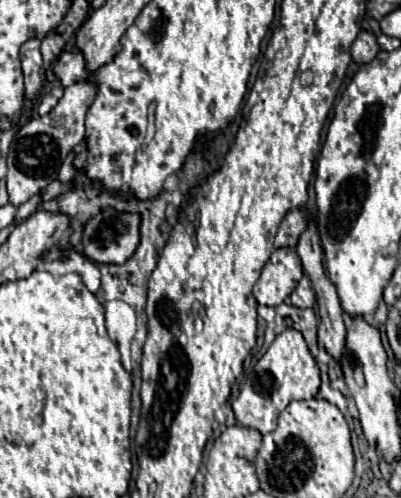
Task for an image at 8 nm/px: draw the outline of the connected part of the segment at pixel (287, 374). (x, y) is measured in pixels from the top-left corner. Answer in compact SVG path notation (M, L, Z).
M286 329L274 339L266 355L256 363L250 379L240 391L240 397L231 403L231 406L234 409L236 421L242 427L250 427L266 435L276 429L278 415L286 409L290 401L312 399L316 397L318 389L320 389L320 369L306 347L306 341L302 341L302 333L298 333L296 329Z

